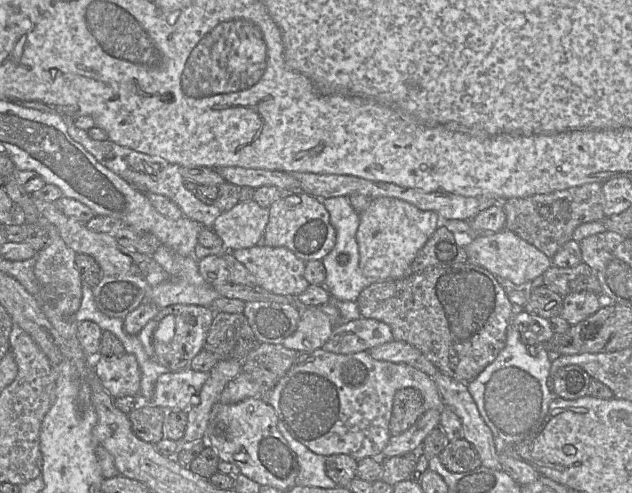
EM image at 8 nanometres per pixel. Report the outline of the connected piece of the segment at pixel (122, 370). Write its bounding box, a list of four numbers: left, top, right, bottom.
[92,352,141,399]

